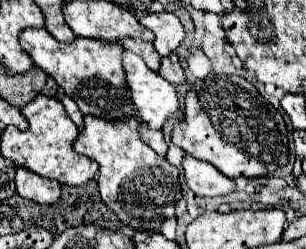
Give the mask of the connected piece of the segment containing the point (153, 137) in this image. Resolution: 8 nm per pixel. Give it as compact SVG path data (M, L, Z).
M139 125L139 131L141 131L141 139L143 139L143 143L147 143L157 155L167 155L167 143L165 143L165 139L163 139L163 133L161 131L151 131L151 129L147 129L147 125Z

